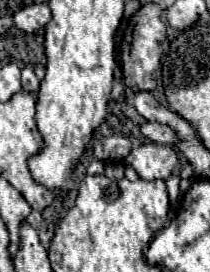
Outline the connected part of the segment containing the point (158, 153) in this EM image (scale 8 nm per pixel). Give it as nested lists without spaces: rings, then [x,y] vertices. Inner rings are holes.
[[[143,143],[139,147],[135,147],[129,157],[127,157],[127,165],[131,165],[141,179],[147,181],[155,181],[161,177],[161,169],[167,157],[167,177],[173,173],[175,165],[177,165],[177,153],[173,147],[165,147],[159,143]]]

